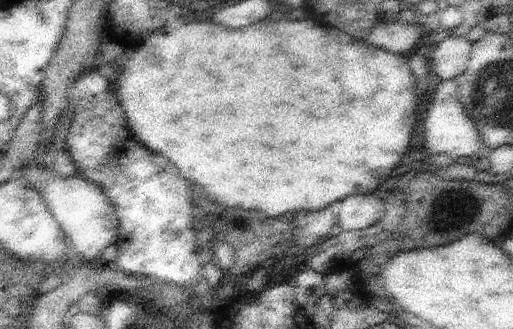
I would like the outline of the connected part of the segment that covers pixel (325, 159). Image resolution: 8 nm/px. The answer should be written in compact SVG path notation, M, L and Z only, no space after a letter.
M307 16L304 20L292 20L292 18L285 18L279 21L268 21L257 22L257 24L251 24L247 28L241 28L241 30L229 30L229 28L223 28L223 26L217 26L217 24L211 24L209 20L203 20L203 22L191 22L191 24L185 24L169 32L165 28L161 28L159 31L153 32L152 36L145 38L142 44L135 46L135 52L131 59L122 61L121 74L117 78L117 101L121 104L125 117L128 121L128 126L133 132L140 144L143 144L149 151L155 152L157 155L166 157L177 169L181 172L181 175L193 183L195 186L199 186L203 189L203 193L210 195L217 203L230 208L241 208L242 210L257 210L262 211L267 217L278 218L279 216L288 213L297 213L300 211L306 212L320 212L330 206L331 204L338 205L345 198L363 195L374 192L385 180L387 180L391 172L397 169L401 164L403 157L409 150L409 144L411 144L413 138L414 126L417 122L417 90L415 90L416 81L415 76L410 68L409 58L405 58L401 54L379 49L378 47L368 44L366 40L356 40L353 36L348 33L342 32L336 27L328 26L327 24L321 23L314 17Z

